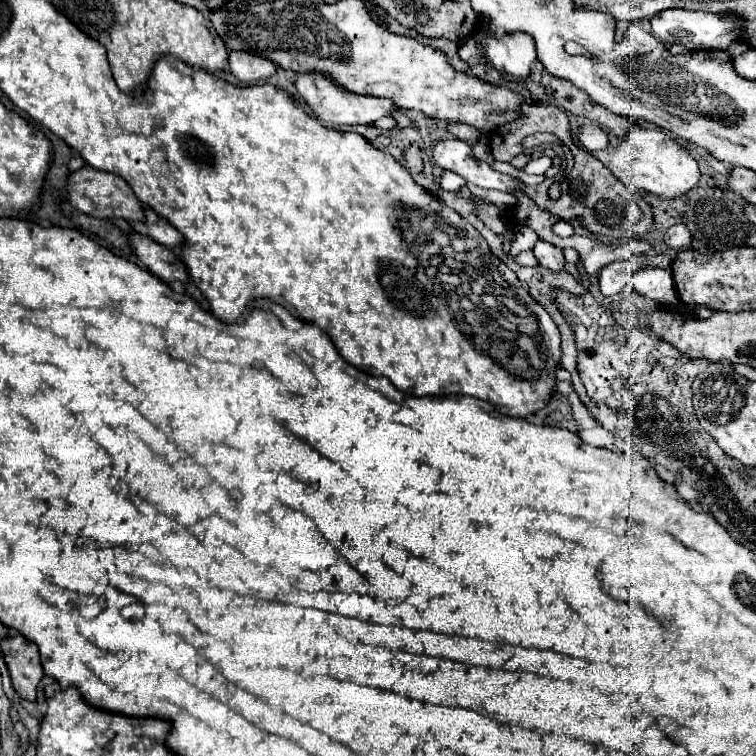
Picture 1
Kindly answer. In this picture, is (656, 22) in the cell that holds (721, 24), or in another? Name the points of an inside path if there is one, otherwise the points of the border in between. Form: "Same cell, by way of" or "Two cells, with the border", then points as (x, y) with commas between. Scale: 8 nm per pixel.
Same cell, by way of (688, 25)

